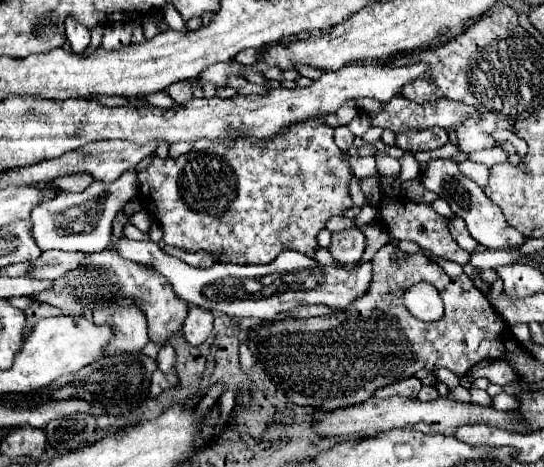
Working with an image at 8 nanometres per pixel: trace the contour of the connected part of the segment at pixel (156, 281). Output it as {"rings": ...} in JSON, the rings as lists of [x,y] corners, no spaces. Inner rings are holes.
{"rings":[[[115,250],[87,254],[87,268],[79,268],[79,272],[67,272],[65,278],[55,280],[55,288],[51,288],[51,292],[41,292],[39,296],[33,296],[33,298],[41,300],[41,302],[49,302],[53,306],[59,306],[59,296],[67,296],[67,294],[73,294],[79,298],[89,298],[89,300],[95,300],[99,296],[105,296],[105,298],[121,296],[121,298],[127,298],[129,302],[145,302],[145,304],[141,304],[141,308],[147,316],[149,338],[153,342],[157,342],[159,346],[165,344],[167,338],[171,338],[175,332],[181,330],[183,320],[189,310],[187,300],[179,298],[175,294],[175,290],[171,288],[171,284],[167,284],[167,280],[163,280],[163,276],[159,276],[159,272],[145,268],[143,264],[129,262],[129,260],[121,258]]]}

